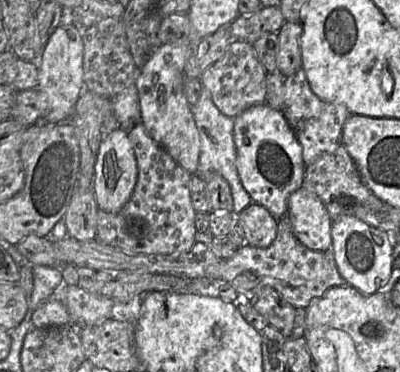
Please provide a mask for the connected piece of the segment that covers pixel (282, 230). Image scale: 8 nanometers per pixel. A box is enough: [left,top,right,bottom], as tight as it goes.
[215,215,347,309]

